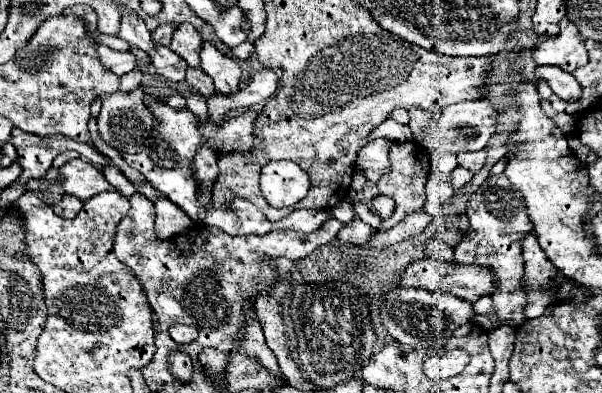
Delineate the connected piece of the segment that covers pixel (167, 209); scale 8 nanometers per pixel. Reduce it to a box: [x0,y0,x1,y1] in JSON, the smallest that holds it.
[154,196,192,238]

